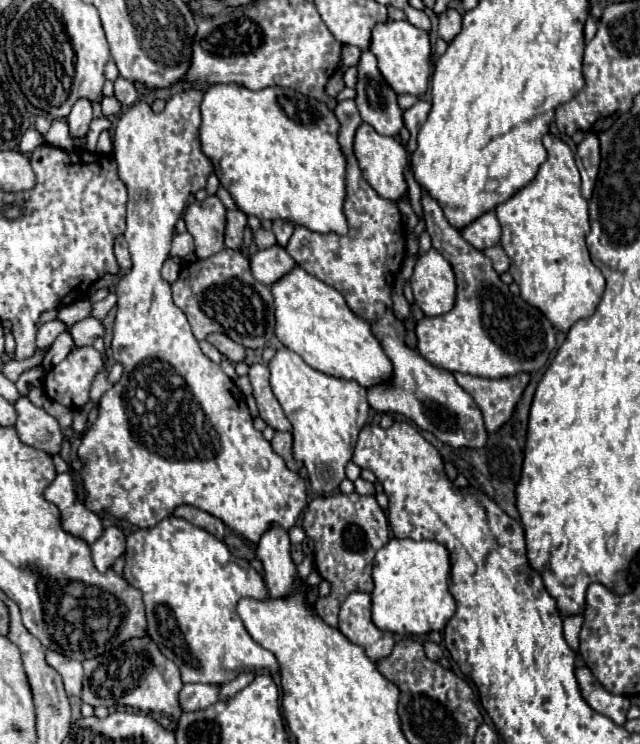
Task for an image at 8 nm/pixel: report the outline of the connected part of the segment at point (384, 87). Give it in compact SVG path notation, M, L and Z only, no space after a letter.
M370 50L362 52L362 58L358 62L356 92L356 104L362 120L374 126L378 134L398 138L398 132L404 126L402 110L396 102L396 92L382 78L376 66L376 58Z

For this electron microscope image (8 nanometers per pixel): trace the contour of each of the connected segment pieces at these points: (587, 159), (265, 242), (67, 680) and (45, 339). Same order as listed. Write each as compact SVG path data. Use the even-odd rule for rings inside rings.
M588 134L578 144L576 158L578 158L578 170L582 174L582 196L586 200L590 200L594 182L596 182L596 174L598 174L598 164L600 164L600 144L594 134Z
M260 228L258 232L254 232L254 242L256 242L256 246L258 246L260 250L262 250L262 248L270 248L270 246L276 244L276 236L274 236L272 230Z
M48 650L48 664L52 664L52 668L56 668L60 672L68 696L80 696L82 678L84 678L82 664L78 660L66 658L66 656L62 656L58 652L52 652L52 650Z
M50 320L50 322L42 324L40 330L38 330L38 334L36 334L36 350L38 352L44 352L46 348L50 348L50 344L54 342L54 338L60 332L64 332L64 330L66 330L64 324L60 324L58 320Z

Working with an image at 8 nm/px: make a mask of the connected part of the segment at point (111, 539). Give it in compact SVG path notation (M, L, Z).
M110 526L90 548L92 548L92 560L94 560L96 568L100 572L106 572L108 568L112 568L116 558L120 558L124 554L124 548L126 548L124 534L116 526Z

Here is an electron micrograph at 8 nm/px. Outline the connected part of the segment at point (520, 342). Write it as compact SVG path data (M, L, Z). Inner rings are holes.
M422 194L422 208L424 208L424 222L426 230L432 236L432 246L450 262L454 274L456 274L456 304L450 312L442 316L424 316L416 322L416 346L420 354L430 360L434 366L444 368L448 372L464 372L472 376L482 378L504 378L514 376L518 372L534 372L540 370L546 362L550 352L556 346L556 332L554 326L548 322L548 318L528 302L524 302L520 296L514 296L508 286L500 280L496 270L492 268L490 258L486 258L480 250L472 248L462 234L444 220L442 208L432 200L428 194Z

